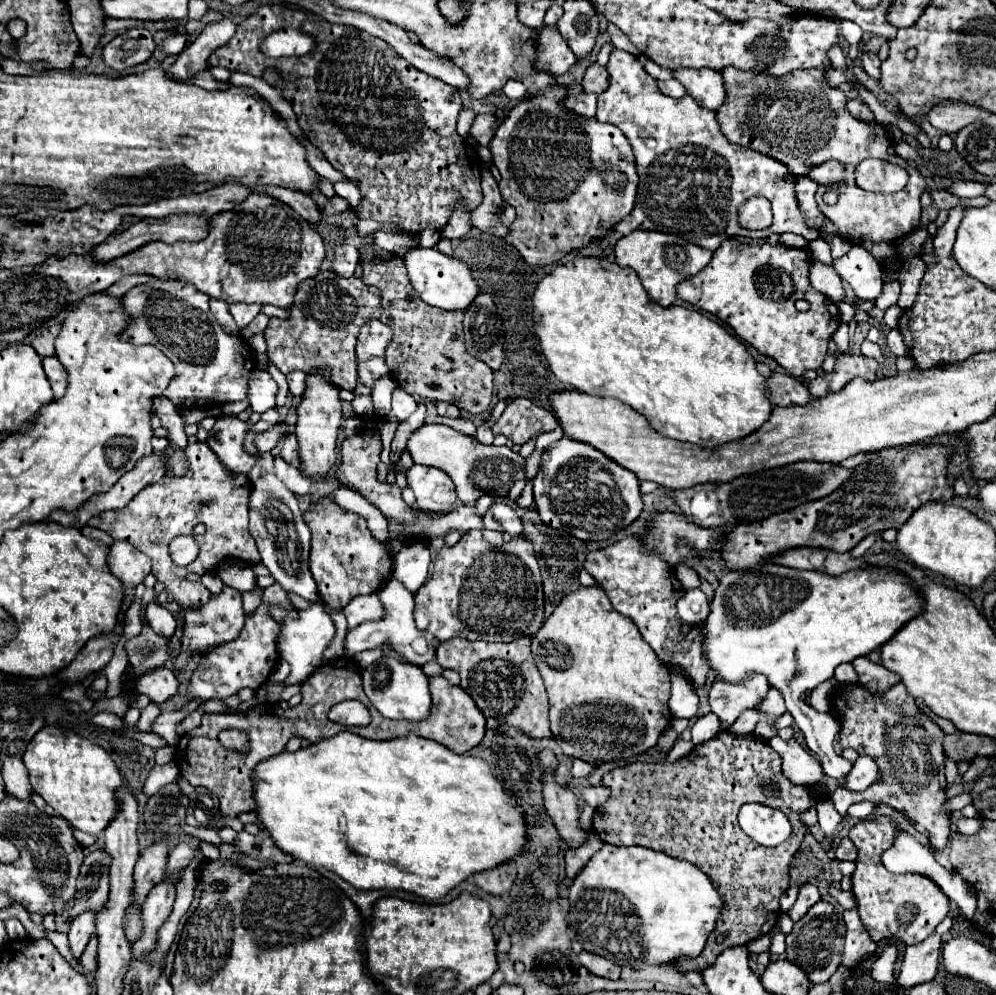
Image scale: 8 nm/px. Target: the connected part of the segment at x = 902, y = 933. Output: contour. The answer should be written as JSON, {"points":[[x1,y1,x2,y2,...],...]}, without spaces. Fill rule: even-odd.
{"points":[[888,817,866,819,850,829,848,837,858,847,856,873,852,875,852,893,856,897,856,909,860,913,860,919,876,943,896,937,904,945,916,945,932,935,936,925,948,915,950,901,948,897,944,897,938,885,928,881,928,877,912,873,894,875,886,871,880,857,892,845,894,833,896,823]]}

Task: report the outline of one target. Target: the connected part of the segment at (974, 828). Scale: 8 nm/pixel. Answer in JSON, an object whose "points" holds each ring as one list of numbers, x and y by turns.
{"points":[[960,817,960,819,956,821,956,831,958,831,958,833,974,835,974,833,978,833,978,829,980,829,980,819,978,819,978,817,976,817,976,819,964,819,964,817]]}

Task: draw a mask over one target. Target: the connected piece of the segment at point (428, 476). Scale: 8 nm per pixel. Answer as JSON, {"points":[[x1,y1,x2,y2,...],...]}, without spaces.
{"points":[[412,465,406,471,406,481,416,495,416,503,422,513,440,515,456,503,452,479,436,467]]}

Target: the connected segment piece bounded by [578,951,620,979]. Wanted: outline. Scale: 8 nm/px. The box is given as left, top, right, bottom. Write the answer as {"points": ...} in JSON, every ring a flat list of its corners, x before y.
{"points":[[582,951,578,955,580,963,590,969,590,973,596,973,600,977,606,977,606,979,620,979,620,965,604,959,604,957,598,957,598,955,592,955,588,951]]}

